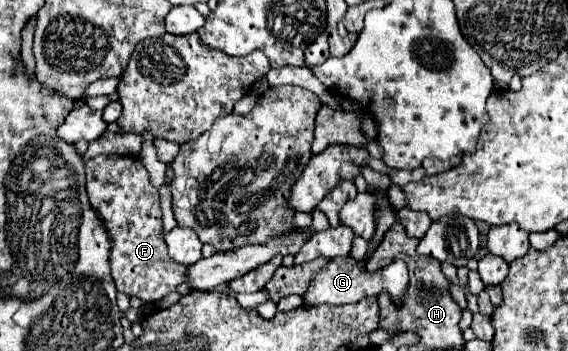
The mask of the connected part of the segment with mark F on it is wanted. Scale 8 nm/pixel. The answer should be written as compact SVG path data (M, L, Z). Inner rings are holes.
M97 156L87 162L87 194L91 204L103 216L109 238L113 240L111 250L111 276L119 292L127 296L137 296L143 302L159 302L169 292L173 292L179 284L185 282L187 268L169 260L167 244L163 240L163 222L159 208L159 192L151 186L149 174L139 158L133 156Z

